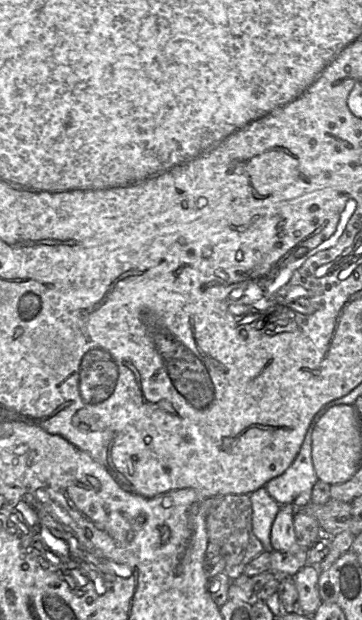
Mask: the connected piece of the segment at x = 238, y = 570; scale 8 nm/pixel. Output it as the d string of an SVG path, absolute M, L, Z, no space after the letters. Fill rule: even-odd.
M227 494L204 498L215 498L214 506L208 511L206 518L208 539L222 548L225 558L224 572L231 580L235 580L243 574L245 566L264 551L262 543L252 530L250 496L248 494Z

